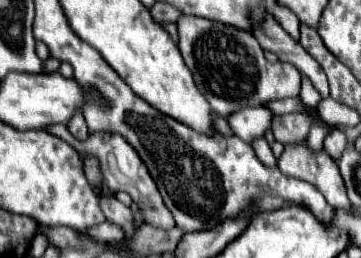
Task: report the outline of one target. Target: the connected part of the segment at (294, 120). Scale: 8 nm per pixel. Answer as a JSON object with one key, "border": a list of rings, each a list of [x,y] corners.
{"border":[[[285,114],[273,118],[273,134],[281,144],[297,144],[297,140],[305,140],[315,118],[309,114]]]}

